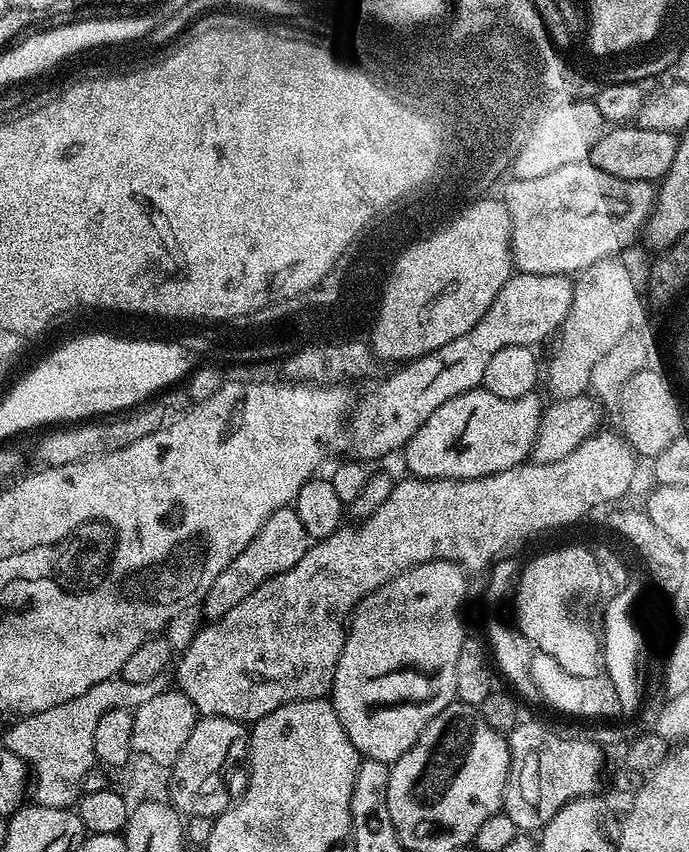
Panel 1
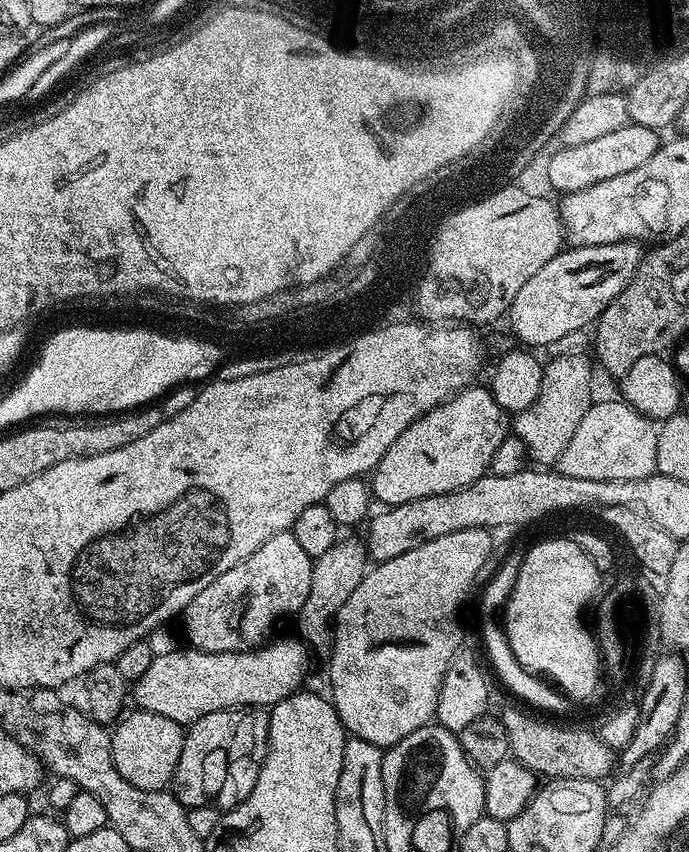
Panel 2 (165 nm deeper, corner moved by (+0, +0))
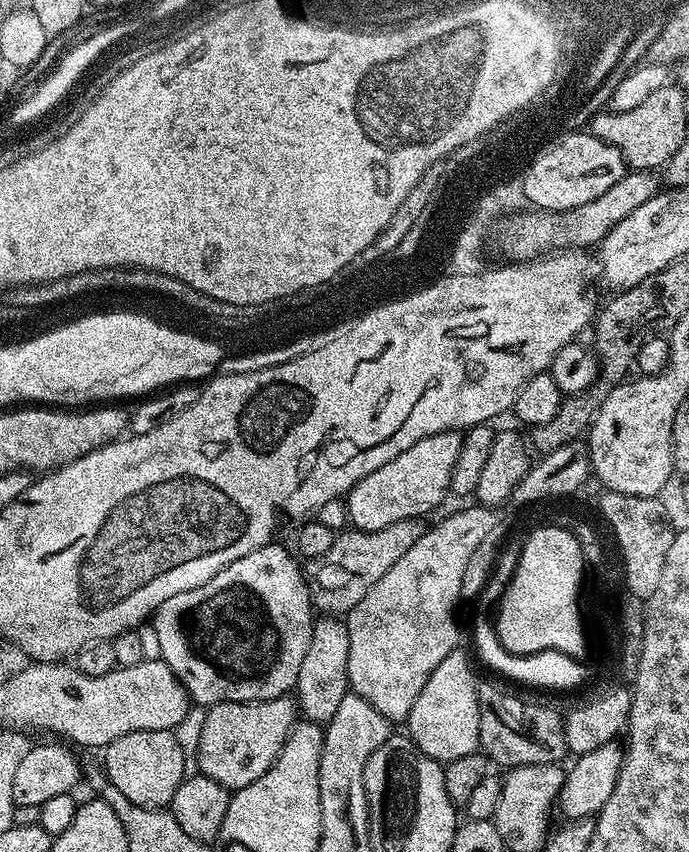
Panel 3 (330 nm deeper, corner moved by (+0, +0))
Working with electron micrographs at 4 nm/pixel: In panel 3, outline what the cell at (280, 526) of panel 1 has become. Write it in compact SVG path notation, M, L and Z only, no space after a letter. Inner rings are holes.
M280 542L256 548L218 570L210 582L189 592L174 594L174 598L166 598L166 602L158 606L150 625L158 634L160 659L174 670L193 705L273 700L295 689L299 666L312 638L314 605L305 569L289 552Z

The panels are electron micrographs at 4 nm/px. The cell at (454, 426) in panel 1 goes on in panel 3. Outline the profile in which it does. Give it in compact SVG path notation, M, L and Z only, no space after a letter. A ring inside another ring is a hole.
M456 430L439 432L430 438L422 438L422 442L414 442L410 450L402 450L402 454L386 462L386 466L374 470L374 474L366 474L366 478L359 480L346 497L351 527L362 532L373 532L382 530L382 526L394 526L394 522L427 517L427 512L431 508L438 507L443 502L444 495L446 497L449 495L452 486L452 471L454 464L458 462L461 439L461 433Z

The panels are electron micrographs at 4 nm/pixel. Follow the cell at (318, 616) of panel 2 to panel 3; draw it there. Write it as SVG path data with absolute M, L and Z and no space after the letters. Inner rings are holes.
M324 616L317 619L312 626L312 638L307 652L299 666L296 679L296 698L301 713L311 723L326 724L338 710L339 703L350 691L348 683L348 666L350 636L345 623L338 618Z

